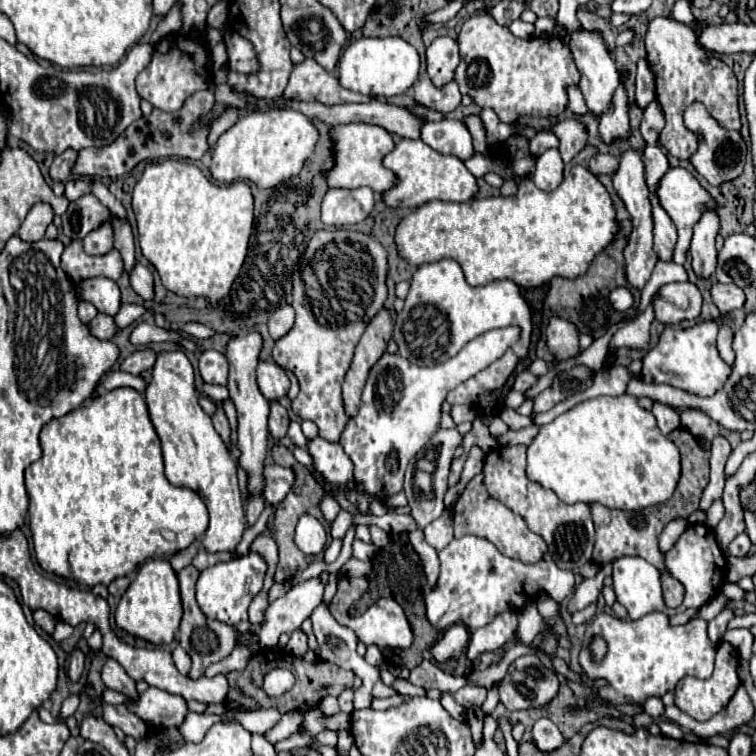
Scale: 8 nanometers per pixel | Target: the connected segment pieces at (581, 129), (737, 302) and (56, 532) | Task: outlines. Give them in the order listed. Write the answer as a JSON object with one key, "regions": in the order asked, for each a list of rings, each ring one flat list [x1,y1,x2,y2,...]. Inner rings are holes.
{"regions":[[[577,118,559,120,559,122,553,126,553,132,555,132,555,136,559,138,559,152,565,162,571,162,571,158,585,148,587,130,585,130,585,126,581,124,581,120,577,120]],[[715,282,711,286,711,296,713,296,713,302,717,304,717,308,721,310,721,314,727,314,735,308,741,308,745,302,743,290,739,286,733,286,733,284]],[[117,388,117,390,109,390,105,394,99,394,93,398,93,402,89,406,81,406,61,418,51,420,49,424,43,426,41,434,39,434,39,442,43,448,43,456,33,462,27,470,25,470,25,484,27,484,27,494,29,494,28,518,29,526,31,526,31,534,33,534,33,548,35,558,39,562,39,566,45,572,57,574,61,578,69,578,75,580,79,584,85,586,95,586,95,584,109,584,115,578,121,576,129,576,137,570,137,564,145,562,147,558,153,556,161,556,161,554,171,554,177,550,187,548,193,540,197,540,199,536,205,534,207,530,207,508,201,500,201,496,195,490,189,490,185,486,173,486,165,474,163,474,163,454,161,454,161,444,159,444,159,436,149,420,149,412,147,412,147,404,145,404,145,396,141,392,137,392,135,388],[167,534,173,534,175,538,169,540]]]}

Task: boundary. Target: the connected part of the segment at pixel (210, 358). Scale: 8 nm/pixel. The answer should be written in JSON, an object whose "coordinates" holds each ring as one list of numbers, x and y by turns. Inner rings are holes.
{"coordinates":[[205,350,199,356,199,372,207,384,225,386,227,376,229,376,227,368,229,368,229,364,227,364,225,354,221,354,217,350]]}

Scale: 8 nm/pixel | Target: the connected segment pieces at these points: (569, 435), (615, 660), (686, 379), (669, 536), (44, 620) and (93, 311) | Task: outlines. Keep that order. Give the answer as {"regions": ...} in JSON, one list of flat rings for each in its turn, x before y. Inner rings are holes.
{"regions":[[[631,394,623,396,597,396,579,402,571,410,557,416,553,422,539,428,537,436,527,446,527,478,553,490,563,502,575,504,599,502,617,510,641,510,661,504,671,498,681,474,679,450,667,440,655,422,655,416,637,404]],[[653,612,643,616,641,620,619,620,617,616,611,614,597,614,583,636,581,642,581,652,579,652,579,664,581,664,581,672,591,678,591,680,605,680,607,684,603,688,599,688,599,698,611,704,645,704,647,698,657,696,661,698,665,692,673,692,675,684,683,678,683,676,695,676,695,678,709,678,713,672,713,660,715,660,715,644,709,640,707,636,707,622,703,618,693,618,683,626,671,626,669,624,669,616,661,614,661,612],[595,636,601,636,607,644,607,652,601,660,593,660,591,652,589,652,589,644]],[[707,320,699,322,693,328,665,328,659,344,647,352,643,358,643,370,641,370,641,380,649,384,669,384,673,388,681,388,689,394,707,398,713,396,725,380,729,378,731,368,721,360,717,352,717,322]],[[683,518,669,522,669,524,663,528,661,536,659,536,659,550,661,550,663,554,665,554,667,550,671,550,671,548,675,546,675,542,679,540,679,536,685,532,687,526,689,526,689,522,683,520]],[[35,610,35,612,33,612,33,620,41,626,43,632,53,634,53,630,55,630,55,618,53,618,49,612,45,612,45,610]],[[79,302,79,318,81,318,81,322,89,324,95,316,97,316,97,308,95,308,93,304,89,304,89,302]]]}

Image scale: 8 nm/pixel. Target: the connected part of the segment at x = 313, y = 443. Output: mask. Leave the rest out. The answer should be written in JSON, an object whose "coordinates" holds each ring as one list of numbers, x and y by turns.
{"coordinates":[[317,436,309,440,307,452,327,482,347,486,353,480,353,462,349,462,349,456,339,442,329,442]]}

